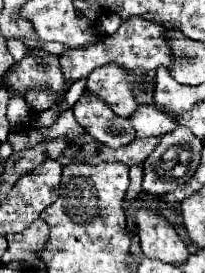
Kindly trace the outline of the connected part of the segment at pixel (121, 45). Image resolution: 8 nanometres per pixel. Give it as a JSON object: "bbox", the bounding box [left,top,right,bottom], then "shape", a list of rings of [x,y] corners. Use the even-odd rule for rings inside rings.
{"bbox":[59,16,173,104],"shape":[[[133,16],[123,20],[119,30],[111,36],[103,36],[99,42],[87,48],[77,48],[77,50],[67,50],[59,56],[59,66],[65,78],[65,86],[69,88],[77,80],[85,80],[95,68],[101,68],[105,64],[117,64],[127,72],[127,82],[131,84],[131,90],[137,98],[137,104],[153,104],[153,84],[155,84],[155,70],[159,66],[165,66],[167,70],[173,64],[173,54],[171,54],[171,44],[165,42],[167,30],[163,26],[157,26],[155,22],[149,22],[141,16]]]}

